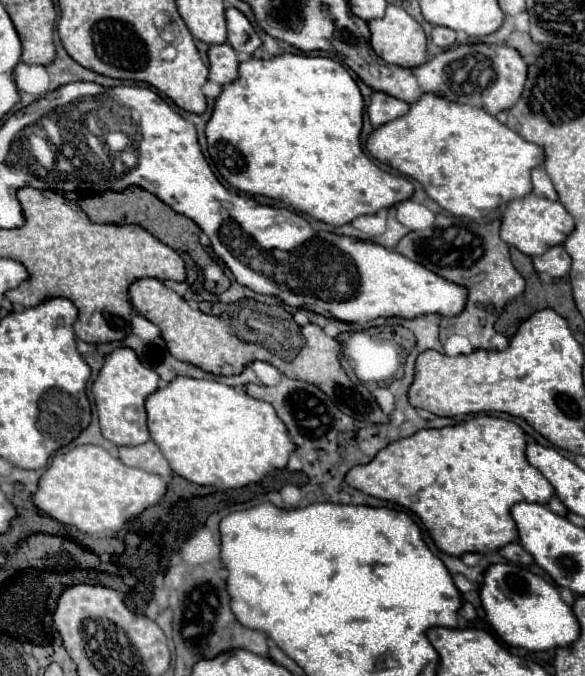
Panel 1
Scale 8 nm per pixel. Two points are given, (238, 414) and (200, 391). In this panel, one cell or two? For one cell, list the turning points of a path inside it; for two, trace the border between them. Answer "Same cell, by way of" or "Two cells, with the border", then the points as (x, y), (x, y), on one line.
Same cell, by way of (230, 414), (213, 401)

